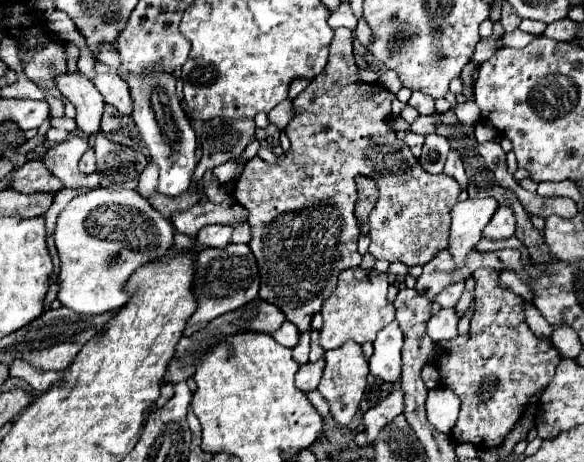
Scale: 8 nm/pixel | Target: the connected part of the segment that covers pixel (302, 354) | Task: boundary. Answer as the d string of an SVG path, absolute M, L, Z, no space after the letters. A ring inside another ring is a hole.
M311 330L301 333L298 344L293 348L293 358L299 365L309 361Z

